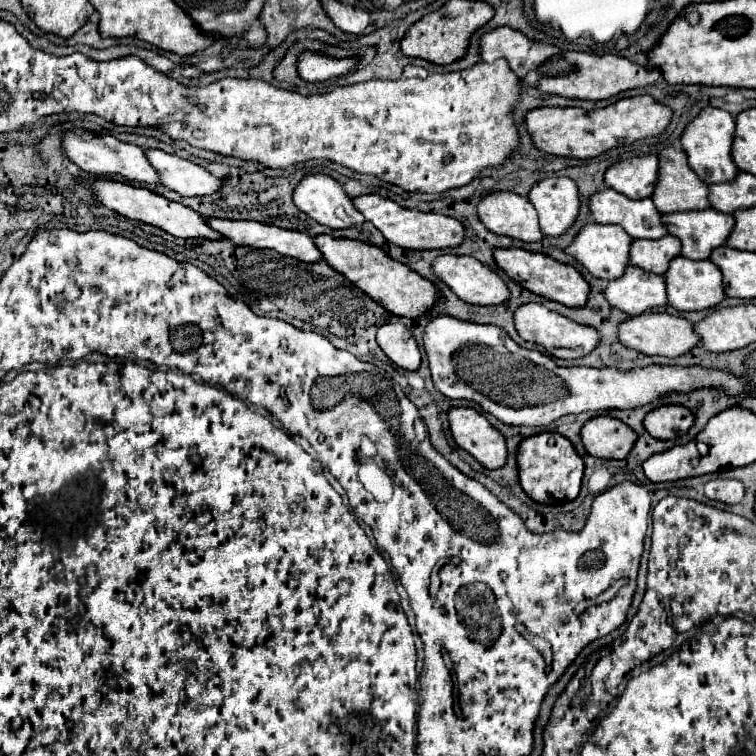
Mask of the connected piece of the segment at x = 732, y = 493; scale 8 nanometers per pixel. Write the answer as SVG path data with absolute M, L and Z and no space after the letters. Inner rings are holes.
M717 478L717 480L709 480L705 484L705 496L711 498L711 500L725 502L725 504L737 504L737 502L741 502L743 494L745 494L745 488L737 480Z

